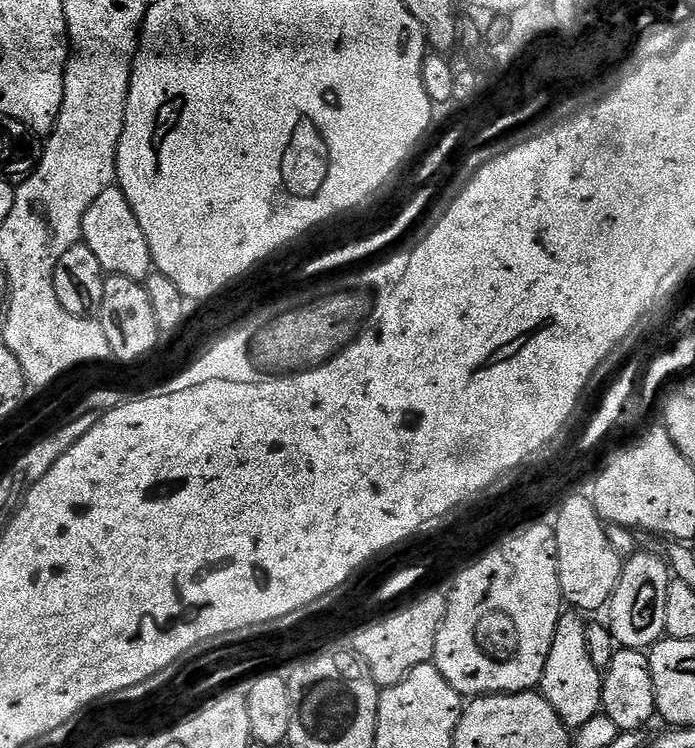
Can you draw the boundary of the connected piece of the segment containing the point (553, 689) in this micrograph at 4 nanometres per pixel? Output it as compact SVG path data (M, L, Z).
M572 614L576 616L568 615L561 615L558 622L558 630L554 630L554 646L550 646L550 658L546 658L546 670L540 679L538 691L540 695L546 698L546 702L550 702L550 706L554 706L560 721L569 730L575 730L586 726L586 722L590 722L590 718L601 715L604 681L602 679L602 672L595 668L593 659L590 658L590 651L587 646L588 624L585 617L580 614Z

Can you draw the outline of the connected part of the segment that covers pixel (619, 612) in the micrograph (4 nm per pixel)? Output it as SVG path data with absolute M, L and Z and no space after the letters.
M638 550L623 561L620 581L606 609L612 637L620 648L648 650L665 635L666 590L669 583L667 563L652 552Z

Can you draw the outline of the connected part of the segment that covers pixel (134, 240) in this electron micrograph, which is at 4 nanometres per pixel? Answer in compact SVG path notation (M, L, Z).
M118 186L102 190L102 194L90 202L90 210L86 210L82 222L82 242L94 250L108 276L144 282L154 270L146 234L142 234L142 226L138 226L138 218L134 218L134 210L130 210L130 202L126 202L126 194L122 194Z

